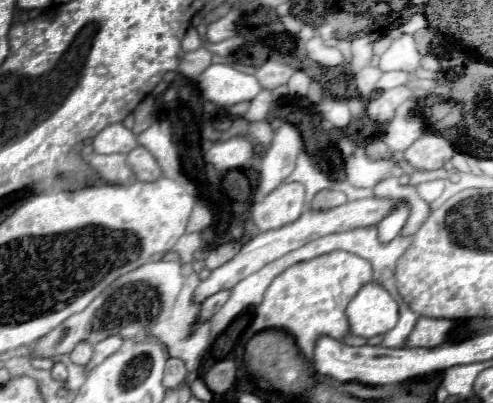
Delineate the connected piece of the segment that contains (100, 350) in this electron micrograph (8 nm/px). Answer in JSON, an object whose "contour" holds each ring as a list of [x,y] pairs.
{"contour":[[[110,337],[108,341],[96,343],[96,345],[94,345],[94,355],[92,355],[88,367],[94,367],[94,365],[98,365],[100,361],[104,361],[108,355],[114,355],[114,351],[120,351],[120,349],[122,349],[120,345],[122,345],[122,339],[116,339],[116,337],[114,337],[114,339]]]}

